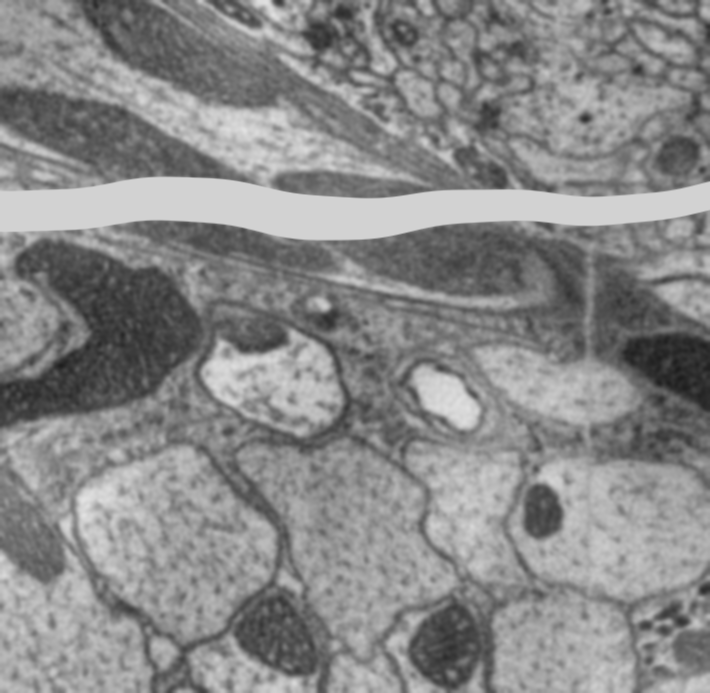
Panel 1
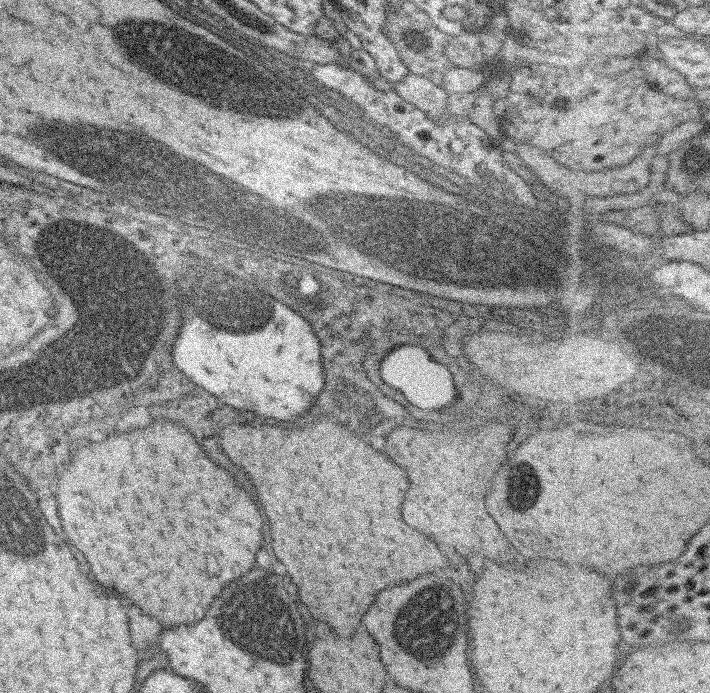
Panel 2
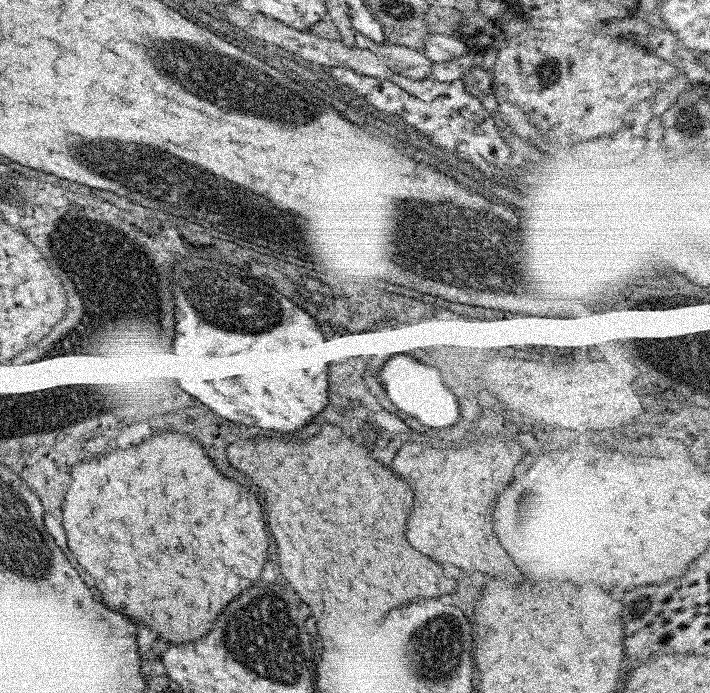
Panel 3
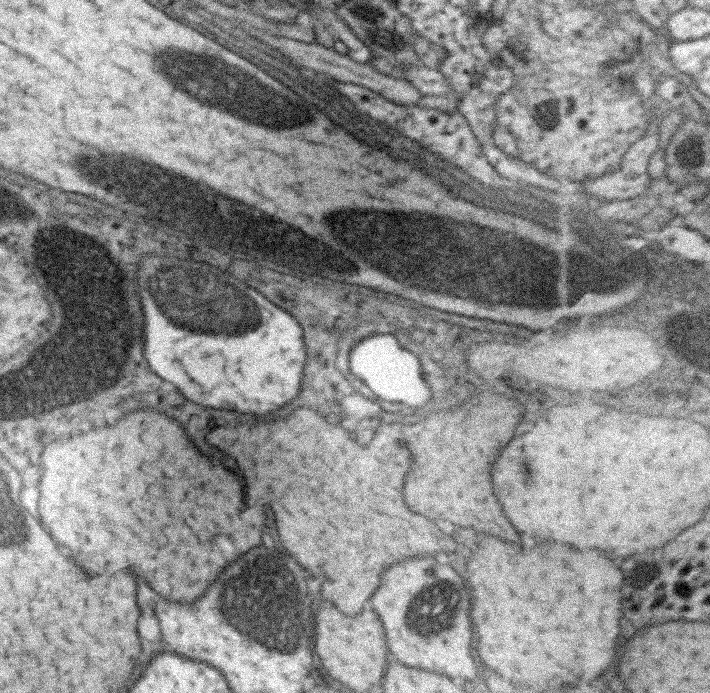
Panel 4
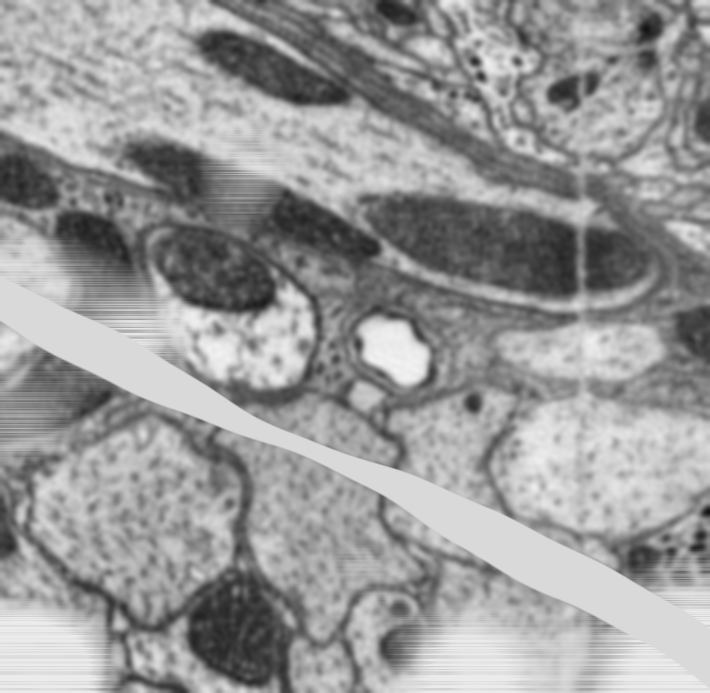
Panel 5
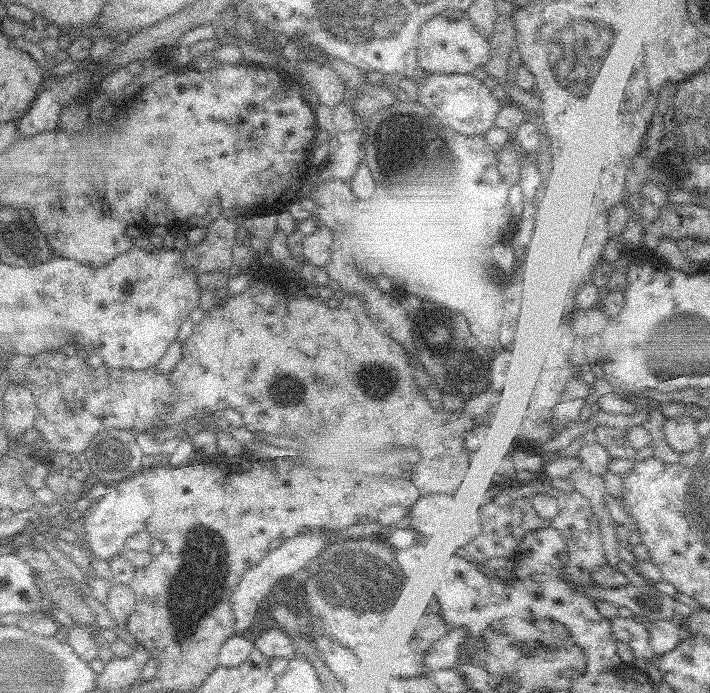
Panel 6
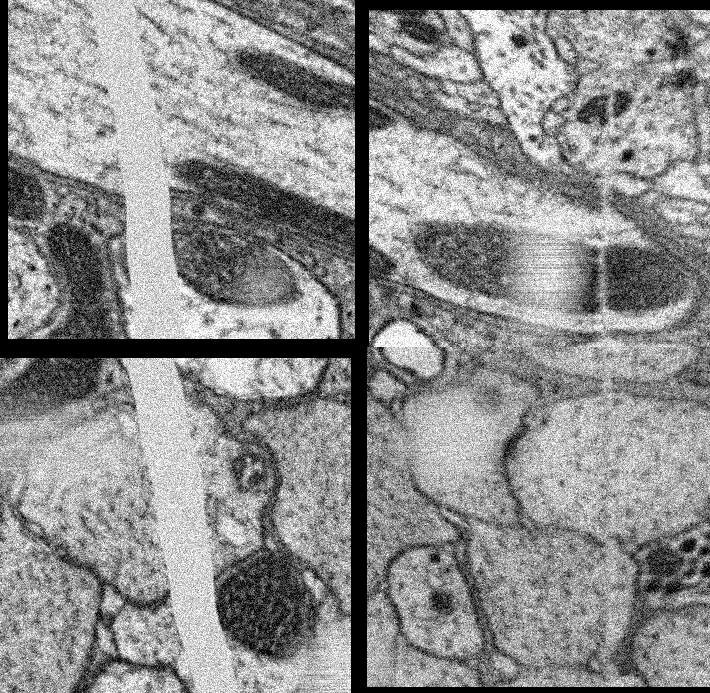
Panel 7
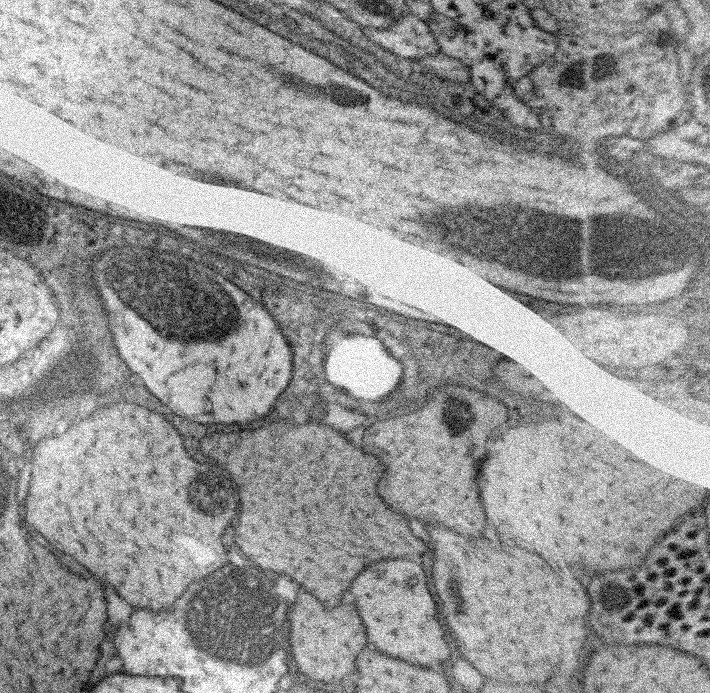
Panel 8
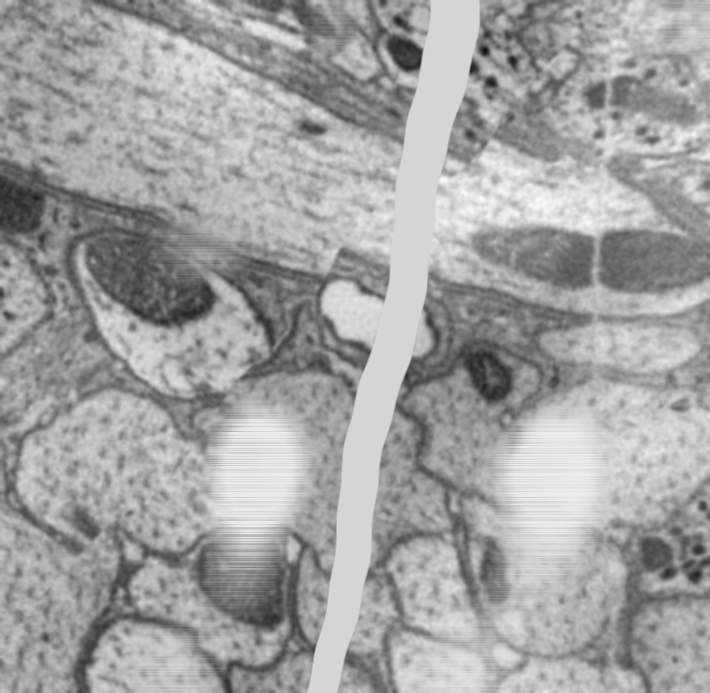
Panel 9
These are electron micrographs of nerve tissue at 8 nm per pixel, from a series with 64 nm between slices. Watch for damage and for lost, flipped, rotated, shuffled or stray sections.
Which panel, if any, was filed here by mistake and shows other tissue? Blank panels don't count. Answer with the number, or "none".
6

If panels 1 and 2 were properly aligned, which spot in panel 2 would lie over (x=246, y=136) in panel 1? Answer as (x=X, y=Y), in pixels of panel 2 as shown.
(x=261, y=151)

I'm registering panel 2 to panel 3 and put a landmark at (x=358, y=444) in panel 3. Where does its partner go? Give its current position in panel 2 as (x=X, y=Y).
(x=349, y=424)

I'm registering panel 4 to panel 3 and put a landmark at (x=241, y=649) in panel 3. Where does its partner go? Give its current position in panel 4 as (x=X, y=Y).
(x=243, y=619)

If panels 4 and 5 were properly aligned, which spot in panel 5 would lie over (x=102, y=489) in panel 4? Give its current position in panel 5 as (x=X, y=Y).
(x=97, y=510)

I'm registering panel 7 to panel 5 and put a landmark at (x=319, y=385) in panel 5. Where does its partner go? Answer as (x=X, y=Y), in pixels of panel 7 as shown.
(x=335, y=396)

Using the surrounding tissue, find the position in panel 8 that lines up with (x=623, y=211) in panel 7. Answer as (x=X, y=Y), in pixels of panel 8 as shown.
(x=606, y=177)

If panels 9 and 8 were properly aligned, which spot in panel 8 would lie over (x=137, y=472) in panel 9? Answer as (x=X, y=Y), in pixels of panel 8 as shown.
(x=146, y=486)

